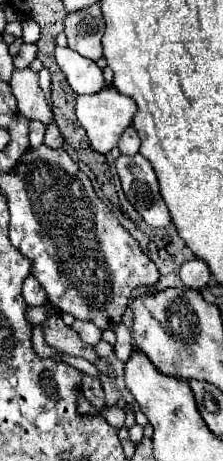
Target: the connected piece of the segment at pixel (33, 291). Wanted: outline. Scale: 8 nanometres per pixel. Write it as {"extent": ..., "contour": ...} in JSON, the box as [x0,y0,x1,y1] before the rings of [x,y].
{"extent":[23,275,47,305],"contour":[[[31,275],[23,283],[23,299],[25,299],[27,305],[43,305],[47,301],[47,295],[45,295],[43,287]]]}

